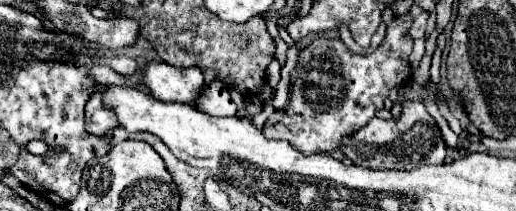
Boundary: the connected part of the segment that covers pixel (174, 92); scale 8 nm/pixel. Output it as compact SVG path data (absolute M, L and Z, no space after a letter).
M148 63L146 65L146 73L144 73L144 85L150 87L152 95L160 101L172 101L172 103L194 103L204 89L204 77L200 73L200 69L196 67L172 67L168 63Z

